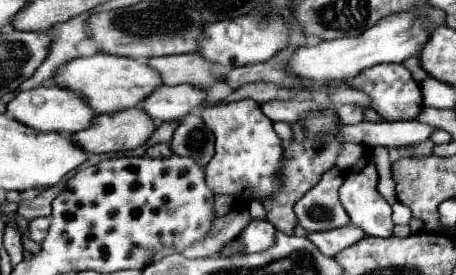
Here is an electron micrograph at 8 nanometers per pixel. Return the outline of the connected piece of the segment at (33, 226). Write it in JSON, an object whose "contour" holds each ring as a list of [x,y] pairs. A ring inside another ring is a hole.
{"contour":[[[38,217],[38,219],[32,219],[28,221],[28,237],[36,243],[40,243],[44,237],[46,237],[46,231],[48,231],[48,217]]]}

